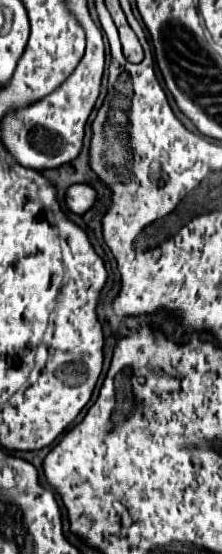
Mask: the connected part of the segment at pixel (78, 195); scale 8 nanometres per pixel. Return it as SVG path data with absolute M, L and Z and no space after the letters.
M73 184L65 192L65 206L75 214L85 214L95 202L95 190L87 184Z

